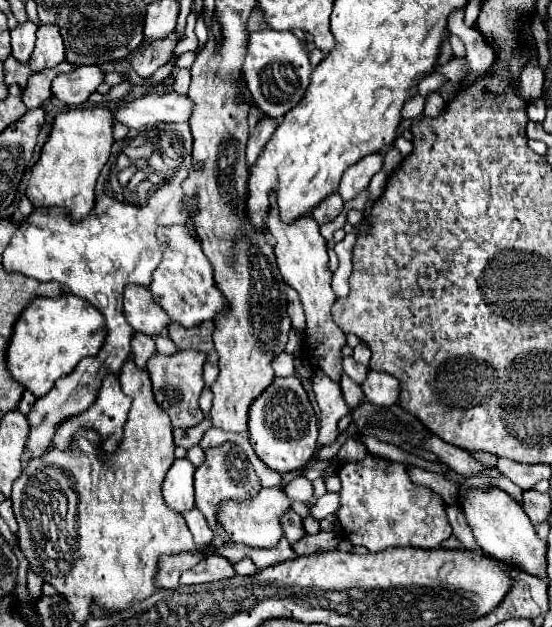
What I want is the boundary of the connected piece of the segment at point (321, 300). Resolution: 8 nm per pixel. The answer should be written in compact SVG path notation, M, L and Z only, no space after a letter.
M271 207L273 211L267 217L267 231L275 237L275 255L277 255L277 265L279 271L289 287L293 287L299 293L299 299L305 309L307 317L307 327L305 327L305 355L309 357L311 365L317 365L327 377L331 377L335 383L339 383L343 375L341 367L341 349L347 345L345 333L333 323L331 317L331 307L337 299L337 295L331 289L331 269L329 269L329 257L327 257L327 243L323 235L319 233L319 225L313 217L301 217L299 221L285 225L279 221L277 207Z

